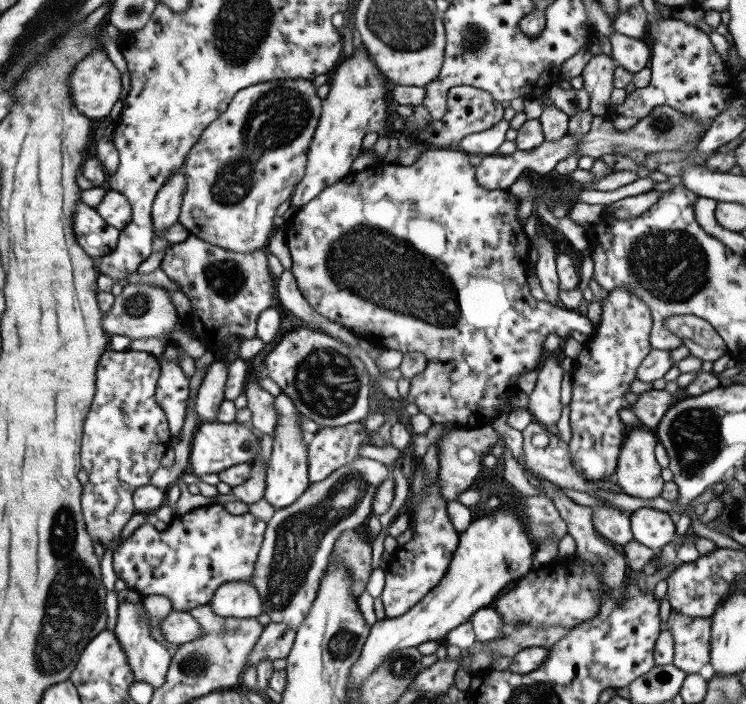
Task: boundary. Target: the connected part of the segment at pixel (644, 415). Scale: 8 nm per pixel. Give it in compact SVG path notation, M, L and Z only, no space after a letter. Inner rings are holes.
M650 389L638 394L637 400L627 407L640 420L641 424L655 428L673 402L677 402L677 398L674 398L672 394L663 389Z

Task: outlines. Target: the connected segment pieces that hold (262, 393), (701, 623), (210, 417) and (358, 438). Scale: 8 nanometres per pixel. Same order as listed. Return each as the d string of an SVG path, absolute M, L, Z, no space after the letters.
M257 379L244 384L246 407L250 412L247 423L258 433L274 435L273 427L276 423L276 414L273 408L273 397L257 383Z
M671 609L666 621L666 629L669 629L673 635L674 655L671 664L686 674L697 673L701 666L709 664L711 618L687 617Z
M220 358L206 366L194 399L194 411L198 414L200 422L214 422L220 402L224 401L227 369L228 362Z
M363 422L319 427L310 443L306 444L309 483L321 482L334 470L353 464L354 458L361 457L358 448L367 443L368 438Z

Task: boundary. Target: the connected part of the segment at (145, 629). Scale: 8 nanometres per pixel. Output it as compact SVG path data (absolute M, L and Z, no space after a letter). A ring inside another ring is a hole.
M123 602L117 604L117 618L113 634L123 649L127 664L131 669L134 682L147 682L153 688L159 688L165 680L171 653L149 635L149 623L145 619L145 608L138 604Z

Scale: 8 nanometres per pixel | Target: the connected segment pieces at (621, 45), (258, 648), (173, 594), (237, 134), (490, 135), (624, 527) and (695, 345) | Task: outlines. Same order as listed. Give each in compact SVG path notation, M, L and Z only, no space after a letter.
M613 30L609 43L611 44L610 56L617 67L622 67L631 74L648 67L650 48L645 39L625 37Z
M269 622L263 626L258 641L251 649L250 656L246 660L246 666L256 665L260 660L268 658L277 660L285 658L294 641L294 630L286 624Z
M217 503L175 515L161 532L149 520L133 530L121 544L112 549L112 568L116 578L133 588L141 597L161 595L169 600L171 610L188 612L209 603L214 590L224 582L251 581L254 564L261 547L266 523L251 514L231 515Z
M281 78L242 88L233 95L227 108L201 132L182 166L186 185L178 222L189 235L241 254L265 248L275 230L271 221L275 208L290 199L294 186L305 174L306 152L322 101L315 91L309 80Z
M501 118L493 127L461 138L457 149L471 155L496 154L499 145L505 141L505 132L509 128L509 122Z
M593 506L591 521L595 532L611 544L623 546L632 540L629 517L620 510Z
M671 315L663 324L672 332L687 350L689 355L696 356L699 360L713 362L727 353L723 339L715 329L702 318L693 315Z

